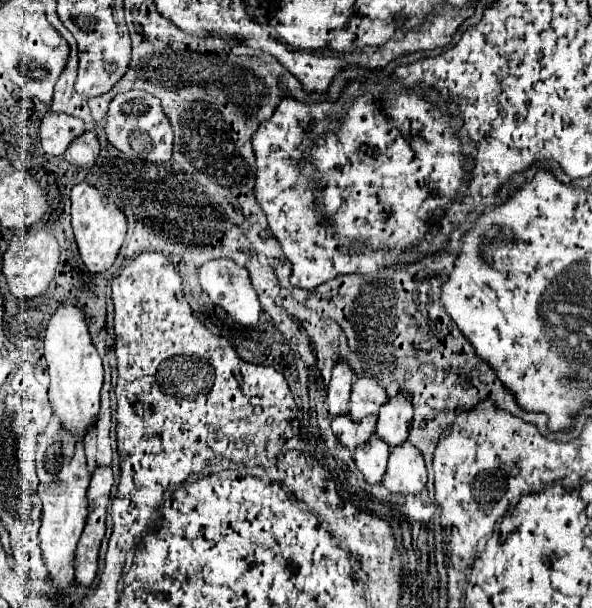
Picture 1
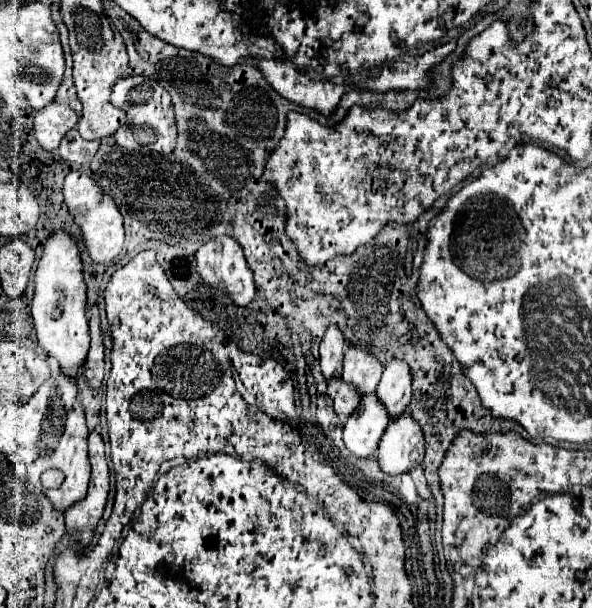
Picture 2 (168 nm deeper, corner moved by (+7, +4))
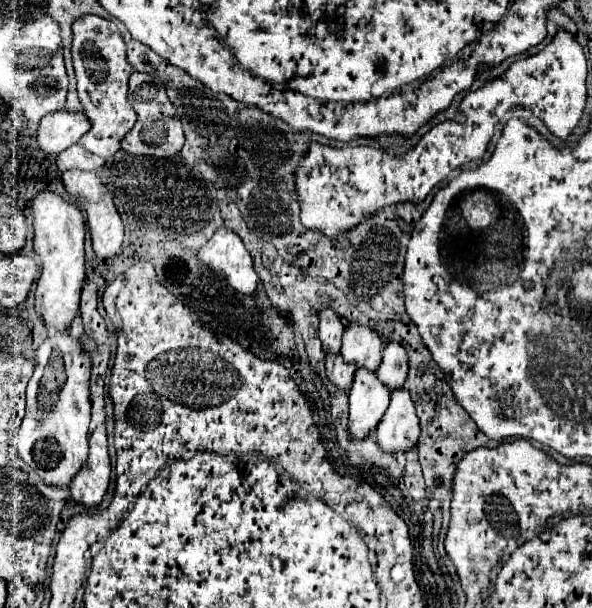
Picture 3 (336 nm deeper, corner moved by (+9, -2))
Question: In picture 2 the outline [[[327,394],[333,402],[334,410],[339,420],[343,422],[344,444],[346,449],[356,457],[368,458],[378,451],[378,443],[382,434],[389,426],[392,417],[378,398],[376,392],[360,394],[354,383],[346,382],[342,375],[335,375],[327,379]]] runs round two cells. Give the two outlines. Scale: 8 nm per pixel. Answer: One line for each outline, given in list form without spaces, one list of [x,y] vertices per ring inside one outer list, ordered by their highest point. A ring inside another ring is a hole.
[[[335,375],[327,379],[327,394],[333,402],[339,420],[345,423],[345,419],[358,408],[360,392],[354,383],[346,382],[342,375]]]
[[[376,392],[361,394],[358,408],[343,423],[343,442],[346,449],[360,458],[375,455],[380,438],[391,419]]]

